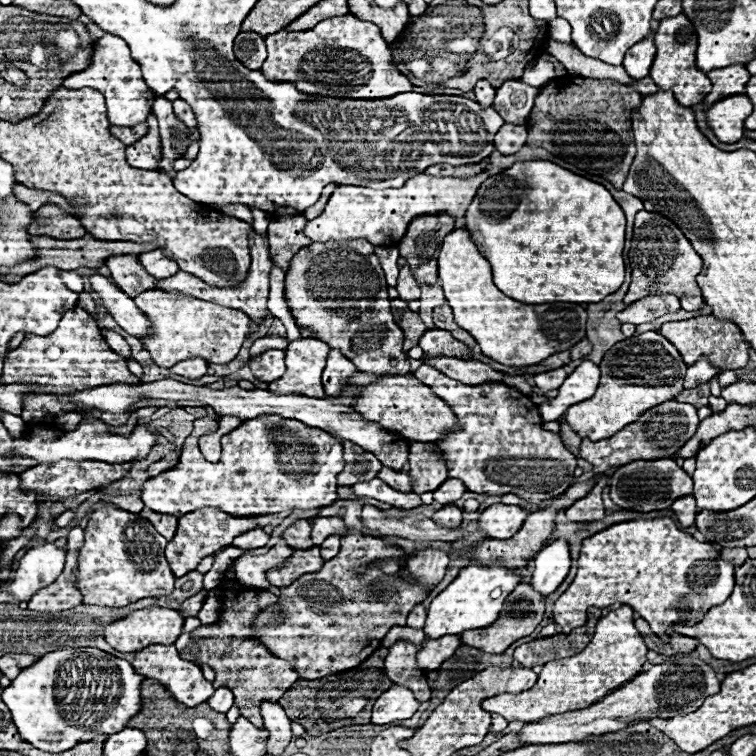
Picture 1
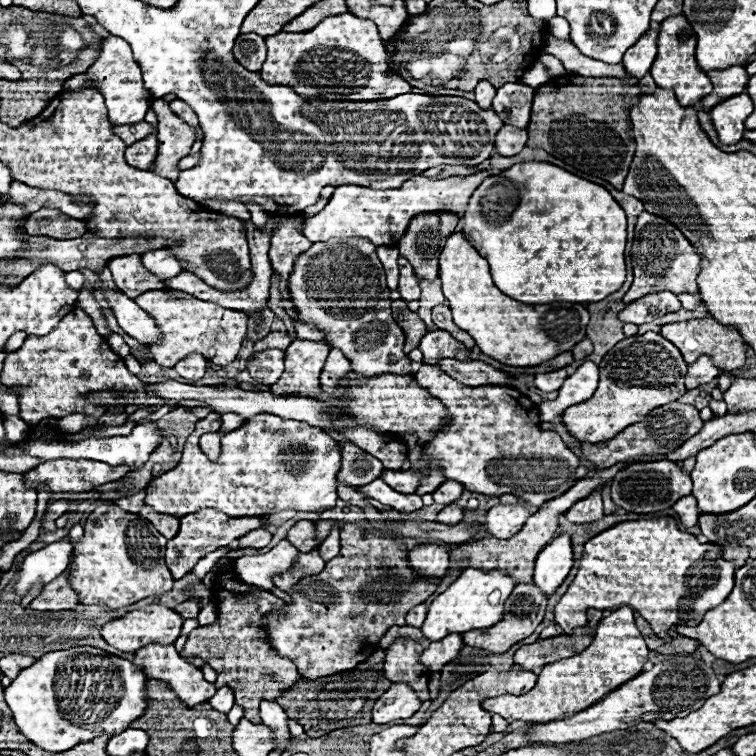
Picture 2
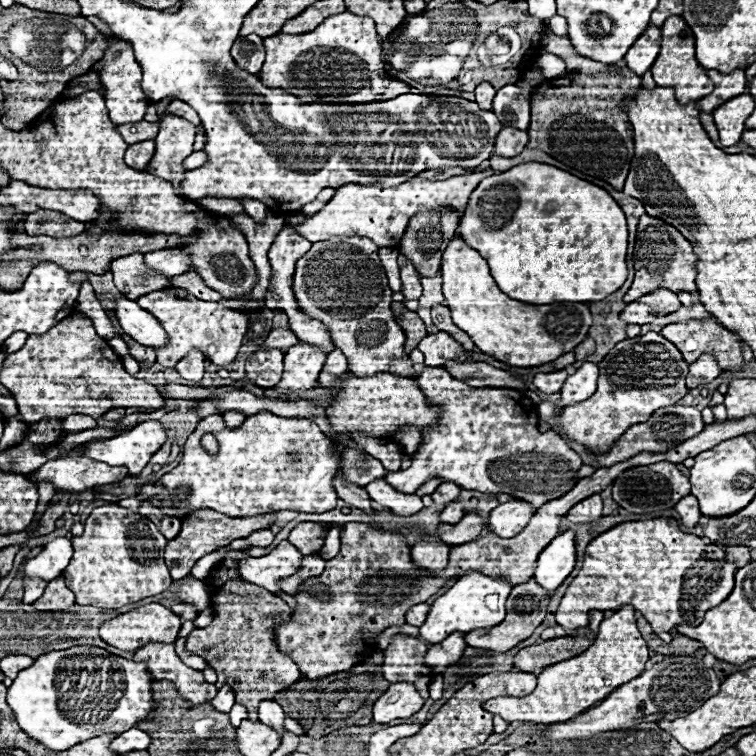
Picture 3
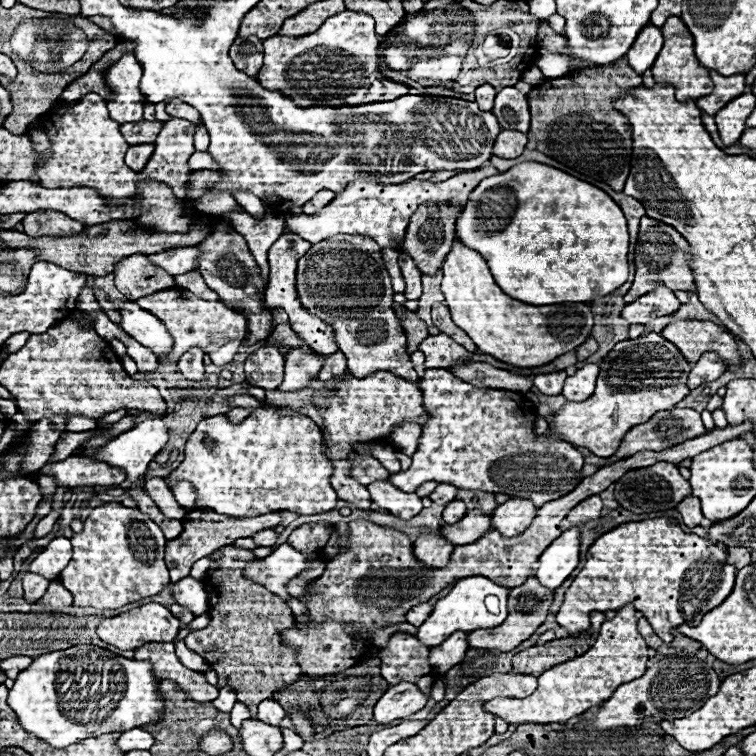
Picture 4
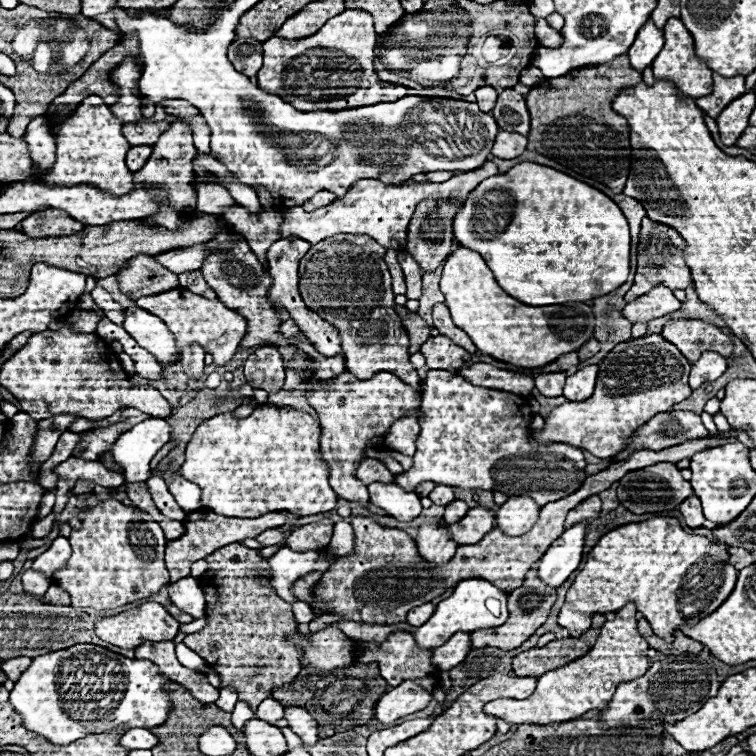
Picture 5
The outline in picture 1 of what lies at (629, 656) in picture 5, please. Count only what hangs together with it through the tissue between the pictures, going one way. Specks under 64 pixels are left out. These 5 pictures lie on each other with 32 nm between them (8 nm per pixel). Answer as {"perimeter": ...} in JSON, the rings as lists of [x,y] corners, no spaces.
{"perimeter":[[[630,606],[612,610],[608,616],[600,618],[592,642],[580,654],[544,664],[538,682],[532,690],[526,690],[522,694],[500,694],[486,698],[482,702],[482,708],[504,716],[508,722],[538,722],[548,716],[576,712],[600,702],[606,694],[640,674],[646,662],[648,648],[640,634],[636,634],[632,614],[634,610]]]}

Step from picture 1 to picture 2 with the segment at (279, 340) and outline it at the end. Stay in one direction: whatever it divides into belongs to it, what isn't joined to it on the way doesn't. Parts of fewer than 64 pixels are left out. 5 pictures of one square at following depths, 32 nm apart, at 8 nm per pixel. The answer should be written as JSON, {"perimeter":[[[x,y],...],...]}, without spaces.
{"perimeter":[[[270,332],[266,338],[262,338],[260,342],[256,342],[254,352],[256,352],[256,350],[266,350],[268,346],[276,346],[276,348],[280,348],[280,350],[286,350],[292,340],[294,340],[294,338],[292,338],[288,332],[284,332],[284,334],[282,334],[282,332]]]}

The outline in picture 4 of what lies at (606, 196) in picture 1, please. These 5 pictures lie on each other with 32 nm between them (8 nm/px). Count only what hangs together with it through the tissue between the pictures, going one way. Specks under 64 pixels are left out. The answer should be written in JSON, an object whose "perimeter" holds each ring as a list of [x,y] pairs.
{"perimeter":[[[522,162],[514,168],[510,168],[508,172],[484,178],[480,182],[480,186],[476,186],[476,190],[472,190],[466,206],[458,214],[456,240],[460,240],[464,246],[482,254],[482,258],[488,262],[488,266],[494,274],[496,284],[508,296],[512,296],[524,304],[532,304],[532,306],[548,306],[548,304],[564,304],[564,302],[592,302],[596,298],[604,298],[606,294],[612,294],[628,278],[628,226],[626,226],[626,218],[624,218],[620,206],[604,190],[600,190],[588,182],[582,182],[562,170],[556,170],[552,166],[538,164],[538,162]]]}

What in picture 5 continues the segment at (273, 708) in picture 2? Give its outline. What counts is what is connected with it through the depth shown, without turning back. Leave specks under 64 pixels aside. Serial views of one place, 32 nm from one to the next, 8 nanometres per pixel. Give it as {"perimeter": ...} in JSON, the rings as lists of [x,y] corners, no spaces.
{"perimeter":[[[266,698],[266,700],[260,702],[256,714],[258,714],[260,720],[276,724],[276,720],[280,720],[284,716],[284,706],[278,700],[274,700],[274,698]]]}

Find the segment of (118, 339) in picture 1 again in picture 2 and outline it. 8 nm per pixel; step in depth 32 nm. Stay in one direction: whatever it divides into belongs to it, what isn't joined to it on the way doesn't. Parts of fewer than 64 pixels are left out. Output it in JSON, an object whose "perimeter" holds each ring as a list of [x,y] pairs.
{"perimeter":[[[118,334],[108,336],[108,344],[110,344],[112,350],[116,350],[116,354],[120,354],[120,356],[128,356],[128,354],[130,354],[128,344],[126,344],[126,342],[122,340],[122,336],[118,336]]]}

